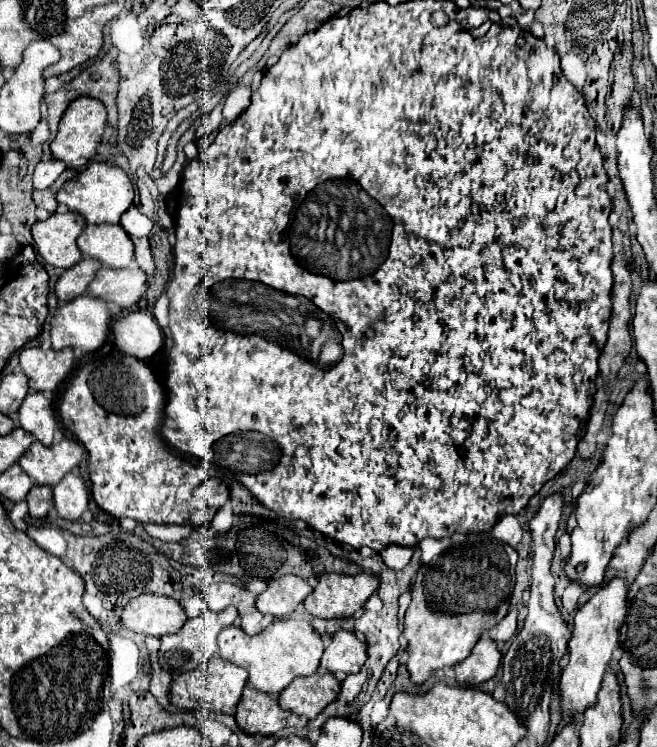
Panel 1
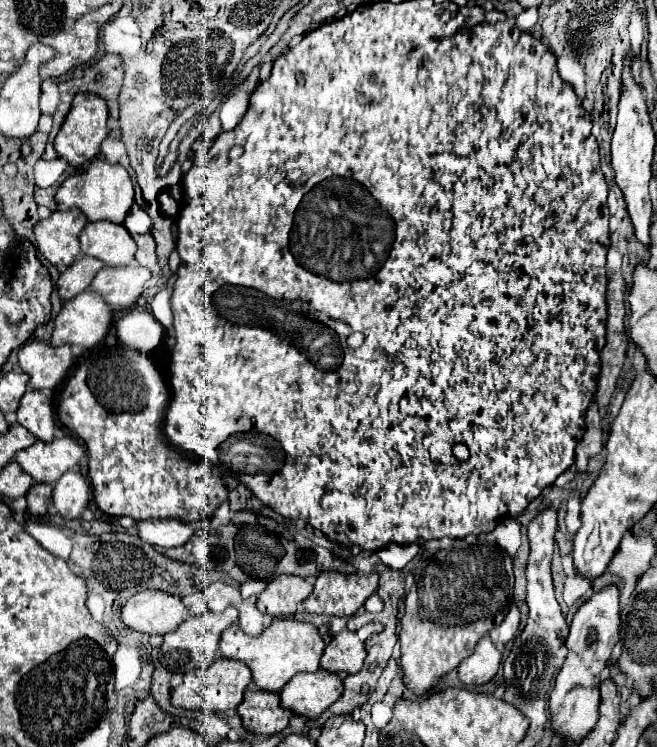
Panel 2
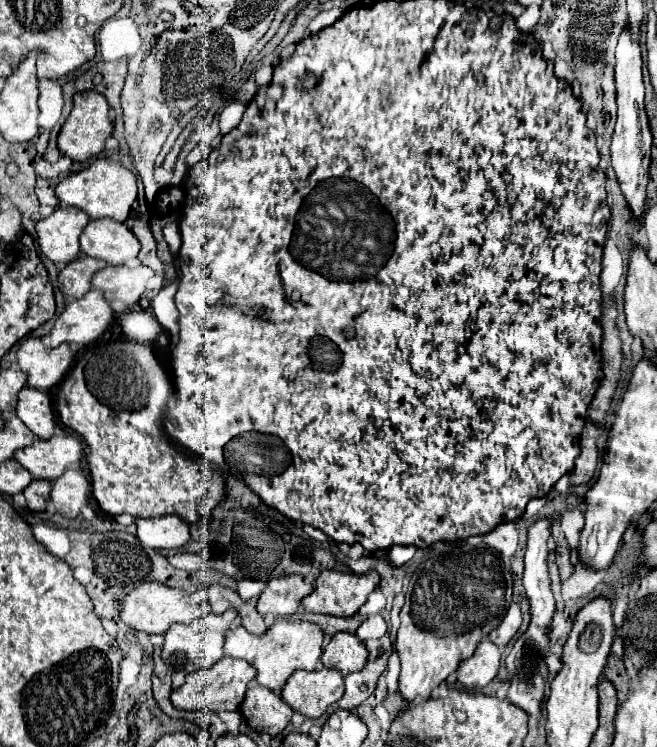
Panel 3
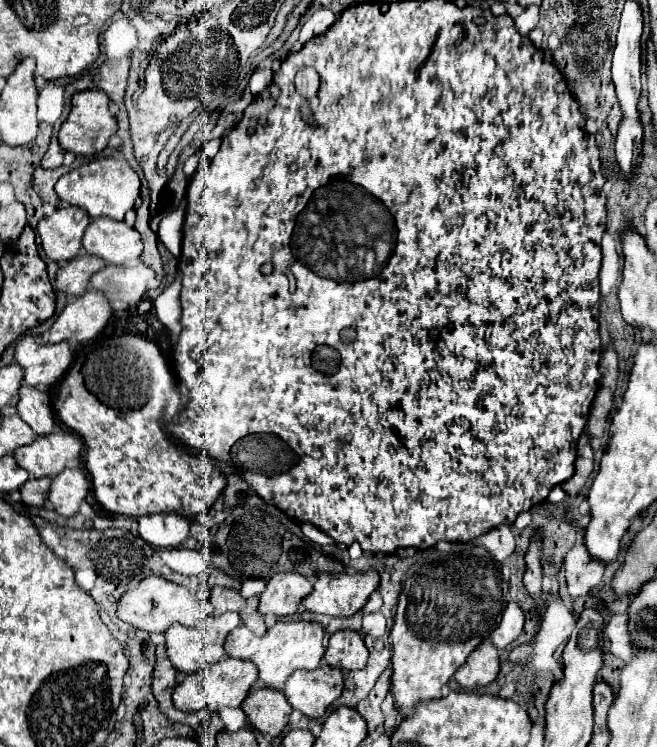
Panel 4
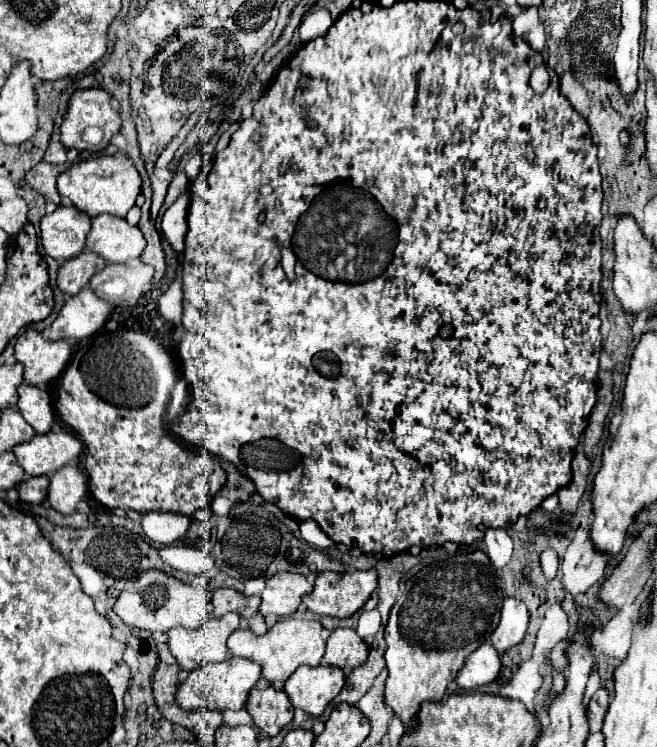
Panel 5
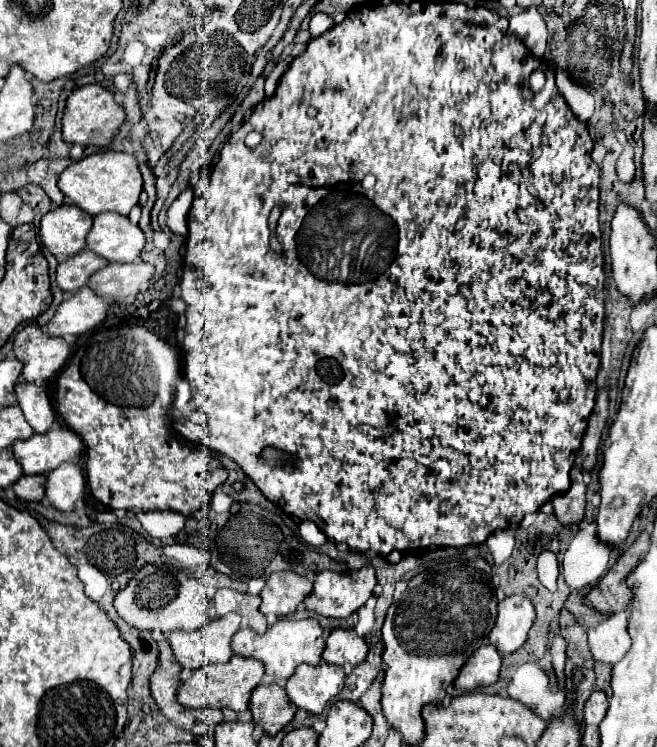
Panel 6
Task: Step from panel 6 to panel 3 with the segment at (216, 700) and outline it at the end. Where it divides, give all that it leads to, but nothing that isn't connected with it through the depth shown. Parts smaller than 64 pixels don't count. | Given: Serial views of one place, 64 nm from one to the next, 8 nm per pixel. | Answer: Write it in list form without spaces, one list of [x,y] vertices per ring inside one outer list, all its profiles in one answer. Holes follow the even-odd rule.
[[[220,658],[212,668],[188,674],[186,682],[172,692],[170,700],[180,710],[210,710],[210,712],[238,710],[240,702],[244,700],[244,692],[248,688],[248,682],[254,680],[254,676],[256,676],[256,670],[246,660]]]

